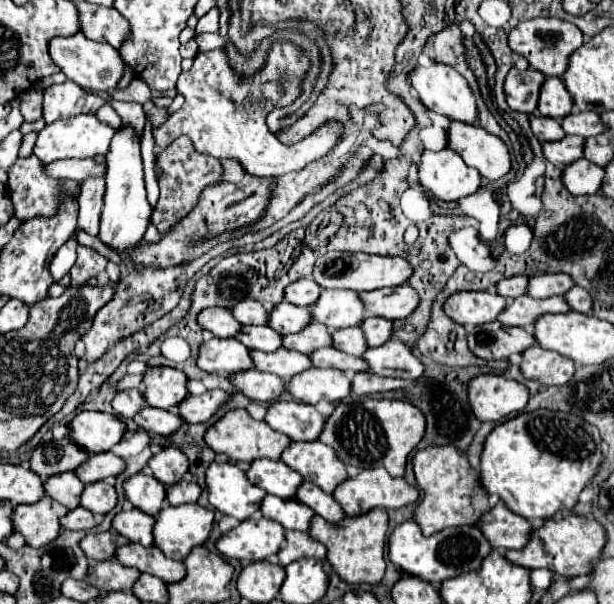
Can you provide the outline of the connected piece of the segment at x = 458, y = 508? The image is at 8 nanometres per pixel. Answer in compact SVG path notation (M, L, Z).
M428 446L416 452L412 464L418 486L424 490L424 498L416 508L416 522L420 524L424 536L432 536L450 526L476 524L482 514L490 510L488 492L484 490L478 472L468 464L468 458L464 454L458 454L458 448Z

